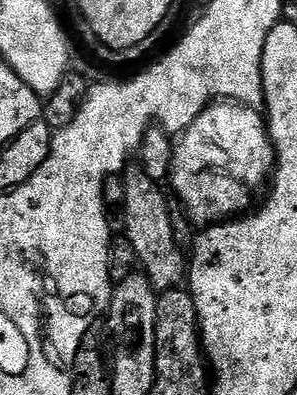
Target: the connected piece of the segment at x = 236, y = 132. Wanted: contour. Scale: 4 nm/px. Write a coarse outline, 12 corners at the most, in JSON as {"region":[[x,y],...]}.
{"region":[[221,99],[176,138],[190,222],[244,214],[270,180],[264,116]]}

